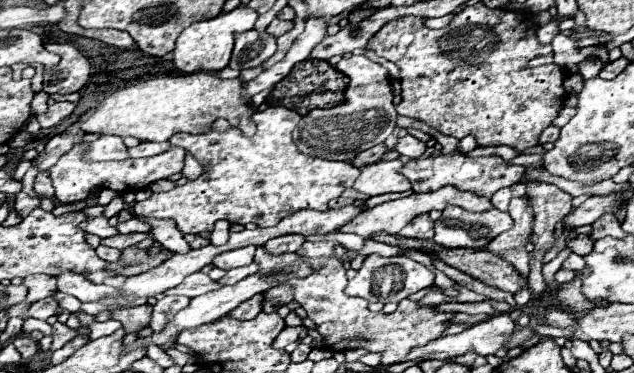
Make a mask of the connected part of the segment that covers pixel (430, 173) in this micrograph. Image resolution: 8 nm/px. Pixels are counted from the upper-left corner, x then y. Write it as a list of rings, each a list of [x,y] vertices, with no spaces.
[[[454,154],[454,156],[428,156],[428,158],[410,160],[402,166],[402,174],[410,180],[414,192],[432,192],[444,186],[454,186],[462,192],[472,192],[472,194],[482,194],[484,198],[492,198],[496,190],[516,184],[524,174],[524,166],[508,164],[498,156],[468,158],[464,154]]]

